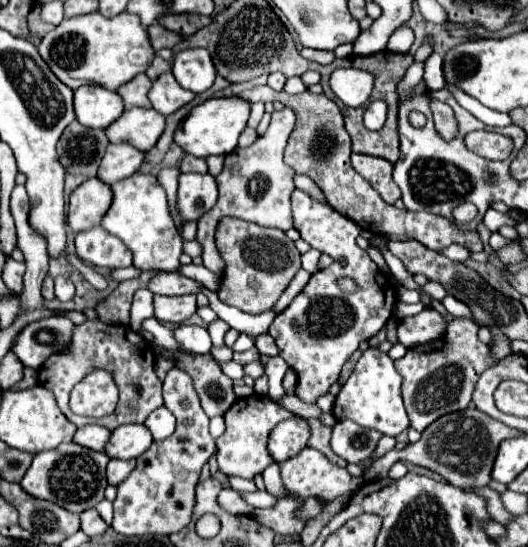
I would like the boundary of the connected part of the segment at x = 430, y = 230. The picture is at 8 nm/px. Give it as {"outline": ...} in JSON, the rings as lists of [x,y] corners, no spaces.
{"outline":[[[269,85],[255,87],[251,91],[241,93],[243,99],[255,103],[255,101],[281,101],[285,107],[291,107],[297,115],[297,125],[295,131],[289,135],[289,143],[285,147],[285,163],[295,169],[295,173],[303,173],[311,177],[321,191],[327,197],[327,203],[345,215],[347,219],[355,221],[361,229],[385,235],[385,237],[399,237],[399,239],[415,239],[429,249],[441,251],[449,247],[451,243],[463,245],[471,251],[483,251],[483,243],[479,239],[477,231],[461,231],[451,219],[439,217],[427,211],[405,211],[397,209],[395,205],[385,203],[377,191],[351,167],[349,155],[351,155],[351,145],[349,145],[349,133],[345,131],[343,125],[343,115],[339,107],[325,95],[315,95],[311,91],[305,91],[301,95],[289,95],[285,91],[273,91]]]}

